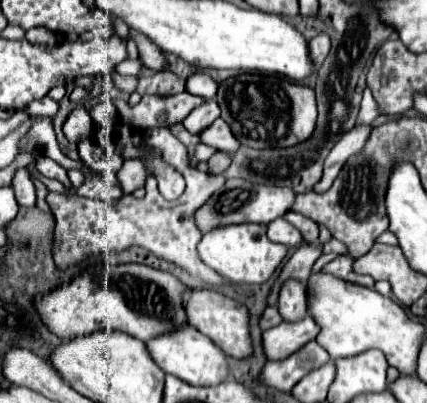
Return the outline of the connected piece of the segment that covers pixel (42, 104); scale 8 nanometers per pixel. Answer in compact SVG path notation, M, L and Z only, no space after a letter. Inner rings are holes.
M50 97L32 101L32 103L26 107L26 113L30 113L30 115L46 115L46 117L52 117L56 111L58 111L58 103L52 101Z

